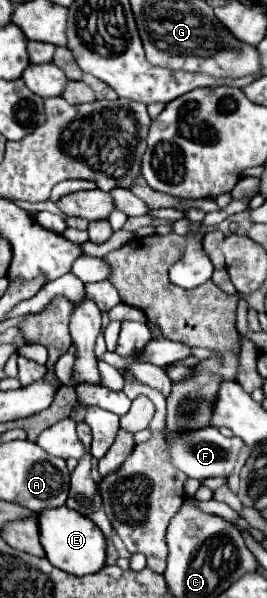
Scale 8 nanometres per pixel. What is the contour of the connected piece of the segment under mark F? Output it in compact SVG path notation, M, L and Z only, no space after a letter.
M212 427L198 429L196 433L182 433L182 437L174 437L174 441L168 441L168 447L170 459L174 461L174 465L178 465L178 469L182 469L188 477L204 481L210 477L230 477L244 441L240 437L224 437L216 427Z

